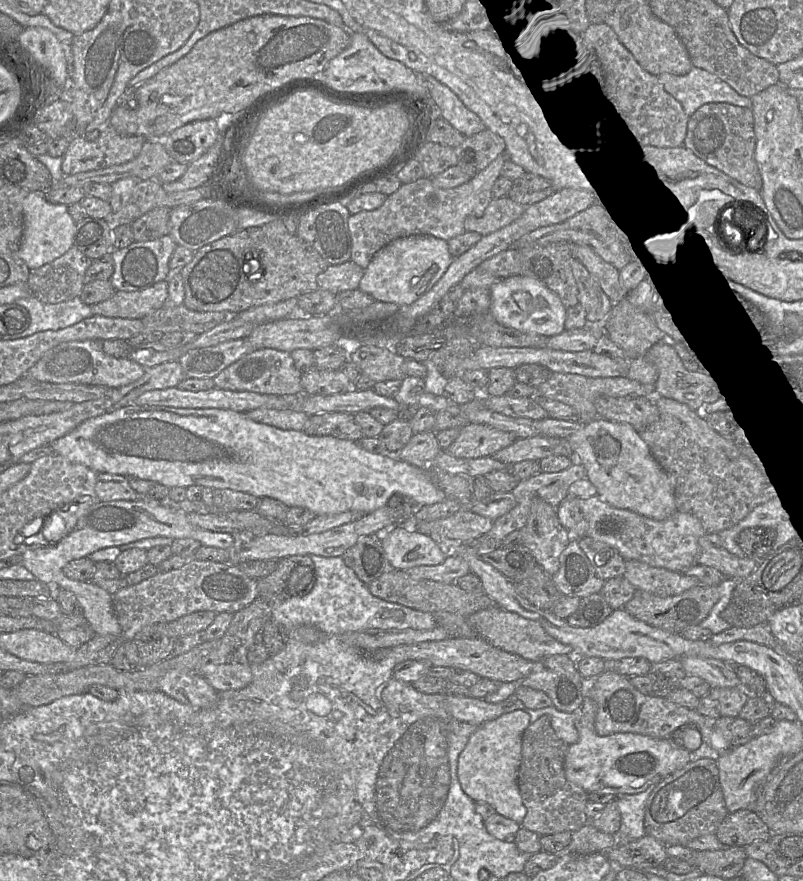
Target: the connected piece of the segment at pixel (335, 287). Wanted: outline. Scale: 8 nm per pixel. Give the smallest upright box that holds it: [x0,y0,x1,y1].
[317,259,364,294]

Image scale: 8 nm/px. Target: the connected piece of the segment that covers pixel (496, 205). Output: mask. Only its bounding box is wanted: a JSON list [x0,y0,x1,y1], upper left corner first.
[464,197,525,236]

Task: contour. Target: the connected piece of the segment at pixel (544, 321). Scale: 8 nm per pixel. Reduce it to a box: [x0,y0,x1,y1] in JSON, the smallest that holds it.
[489,275,567,337]

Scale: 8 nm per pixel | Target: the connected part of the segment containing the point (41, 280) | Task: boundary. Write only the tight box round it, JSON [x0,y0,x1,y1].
[27,245,92,304]

